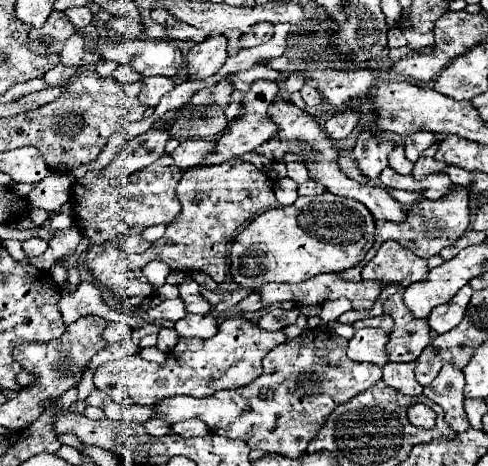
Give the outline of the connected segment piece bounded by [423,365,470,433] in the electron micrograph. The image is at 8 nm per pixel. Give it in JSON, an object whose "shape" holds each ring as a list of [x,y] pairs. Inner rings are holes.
{"shape":[[[446,365],[438,377],[424,387],[423,394],[444,409],[446,425],[458,433],[464,433],[470,425],[462,409],[464,403],[464,373]]]}

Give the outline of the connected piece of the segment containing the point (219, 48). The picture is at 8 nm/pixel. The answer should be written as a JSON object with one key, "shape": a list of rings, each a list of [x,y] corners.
{"shape":[[[210,33],[206,41],[196,43],[186,55],[186,79],[200,81],[218,73],[226,63],[226,37],[222,33]]]}

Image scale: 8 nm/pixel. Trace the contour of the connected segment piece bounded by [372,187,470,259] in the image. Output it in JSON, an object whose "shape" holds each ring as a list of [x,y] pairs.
{"shape":[[[454,187],[452,193],[448,193],[442,199],[430,201],[422,199],[418,201],[410,211],[408,219],[400,225],[388,223],[388,221],[376,221],[376,243],[372,247],[372,253],[388,239],[394,239],[402,243],[402,247],[414,251],[414,255],[420,255],[424,259],[438,255],[444,247],[454,245],[456,239],[468,229],[470,223],[470,213],[468,213],[468,189],[466,187]]]}

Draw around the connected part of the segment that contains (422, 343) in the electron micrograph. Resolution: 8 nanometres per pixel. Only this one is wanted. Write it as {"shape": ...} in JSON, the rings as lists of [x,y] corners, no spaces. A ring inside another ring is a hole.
{"shape":[[[402,293],[390,297],[383,306],[383,313],[394,319],[394,331],[388,341],[388,357],[394,363],[412,363],[420,357],[430,343],[430,327],[426,319],[414,319],[402,302]]]}

